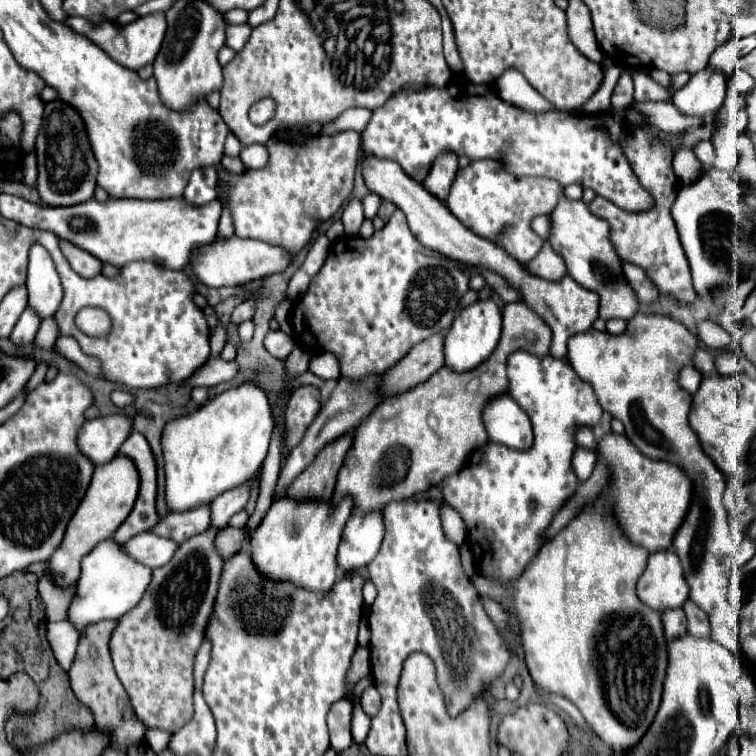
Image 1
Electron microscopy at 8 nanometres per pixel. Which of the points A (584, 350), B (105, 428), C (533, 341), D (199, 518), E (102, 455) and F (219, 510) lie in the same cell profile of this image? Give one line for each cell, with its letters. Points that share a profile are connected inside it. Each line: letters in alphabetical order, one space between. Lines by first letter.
A
B E
C
D
F

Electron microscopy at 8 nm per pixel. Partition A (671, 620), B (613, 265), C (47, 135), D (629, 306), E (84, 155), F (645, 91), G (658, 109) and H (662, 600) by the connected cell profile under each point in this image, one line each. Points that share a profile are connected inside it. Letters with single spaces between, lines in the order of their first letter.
A
B D
C E
F
G
H

